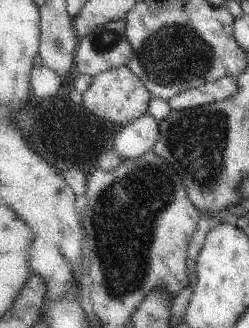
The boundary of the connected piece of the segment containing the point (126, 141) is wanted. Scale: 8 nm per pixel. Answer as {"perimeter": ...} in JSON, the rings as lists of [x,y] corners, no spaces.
{"perimeter":[[[150,112],[124,127],[116,140],[116,150],[124,160],[137,160],[153,152],[162,139],[162,123]]]}

